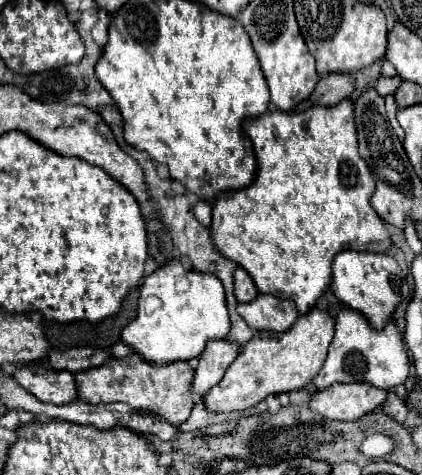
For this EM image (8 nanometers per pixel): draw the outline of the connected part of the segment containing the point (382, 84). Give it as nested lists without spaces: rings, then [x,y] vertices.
[[[380,77],[378,79],[378,85],[376,85],[376,91],[382,95],[382,97],[388,97],[390,93],[394,93],[400,85],[400,77]]]

